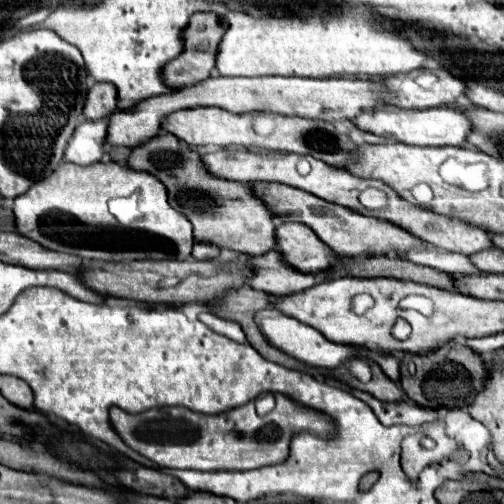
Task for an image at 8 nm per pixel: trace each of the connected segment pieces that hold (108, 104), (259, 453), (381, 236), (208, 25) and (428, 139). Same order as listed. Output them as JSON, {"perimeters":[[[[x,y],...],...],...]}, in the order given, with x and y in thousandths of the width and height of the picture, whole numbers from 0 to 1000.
{"perimeters":[[[[190,163],[171,190],[167,202],[167,230],[175,238],[202,238],[210,230],[218,230],[230,218],[230,179],[222,175],[222,167],[198,167]]],[[[544,782],[548,806],[524,829],[508,821],[504,798],[472,810],[472,837],[456,841],[452,821],[389,821],[373,810],[302,810],[278,821],[254,821],[238,810],[218,810],[218,837],[234,865],[274,901],[298,909],[317,929],[361,933],[504,933],[556,921],[571,909],[579,861],[619,853],[635,865],[663,857],[655,829],[627,813],[611,813],[563,782]]],[[[496,361],[496,373],[500,373],[500,385],[516,393],[540,417],[544,429],[560,433],[563,440],[599,440],[615,448],[639,480],[647,480],[667,504],[683,512],[766,504],[766,500],[841,488],[837,476],[810,468],[810,460],[794,460],[794,452],[786,452],[782,444],[762,444],[762,437],[738,437],[730,429],[706,429],[706,421],[690,421],[690,413],[651,405],[647,397],[619,389],[615,381],[563,369],[552,361]]],[[[389,24],[369,60],[365,60],[365,99],[357,111],[349,111],[345,119],[337,119],[325,135],[321,135],[321,159],[329,171],[337,175],[365,175],[365,171],[381,171],[405,155],[417,151],[417,139],[429,127],[429,99],[433,87],[440,79],[440,67],[448,60],[448,48],[440,48],[433,40],[433,32],[425,28],[409,28],[409,24]]],[[[897,210],[849,214],[849,218],[798,218],[798,214],[746,214],[738,226],[722,218],[694,238],[706,254],[762,270],[770,278],[821,286],[821,290],[917,290],[933,262],[929,234]]]]}

